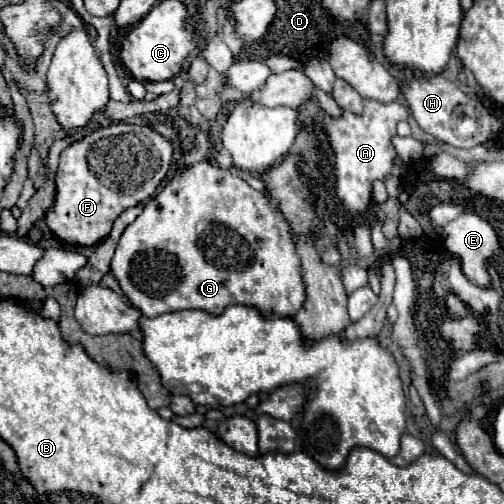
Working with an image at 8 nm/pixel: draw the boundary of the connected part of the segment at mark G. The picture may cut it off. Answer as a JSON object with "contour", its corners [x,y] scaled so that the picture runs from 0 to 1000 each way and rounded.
{"contour":[[[397,319],[357,335],[341,355],[333,355],[321,367],[310,391],[294,395],[282,427],[274,427],[270,438],[262,438],[246,454],[234,478],[230,502],[222,510],[218,538],[230,546],[250,593],[270,613],[278,613],[286,629],[313,629],[325,621],[365,617],[365,613],[401,613],[401,617],[413,617],[417,625],[437,625],[452,605],[500,605],[508,613],[520,613],[520,621],[552,621],[556,629],[579,629],[579,601],[583,601],[583,625],[587,625],[591,613],[599,609],[599,597],[607,593],[607,581],[599,581],[599,546],[591,542],[591,510],[583,502],[583,478],[575,478],[575,462],[567,462],[567,454],[571,446],[560,438],[560,431],[552,431],[552,419],[544,415],[544,407],[536,407],[536,395],[520,379],[500,375],[484,355],[476,355],[460,339],[440,339],[437,331],[413,319]]]}

